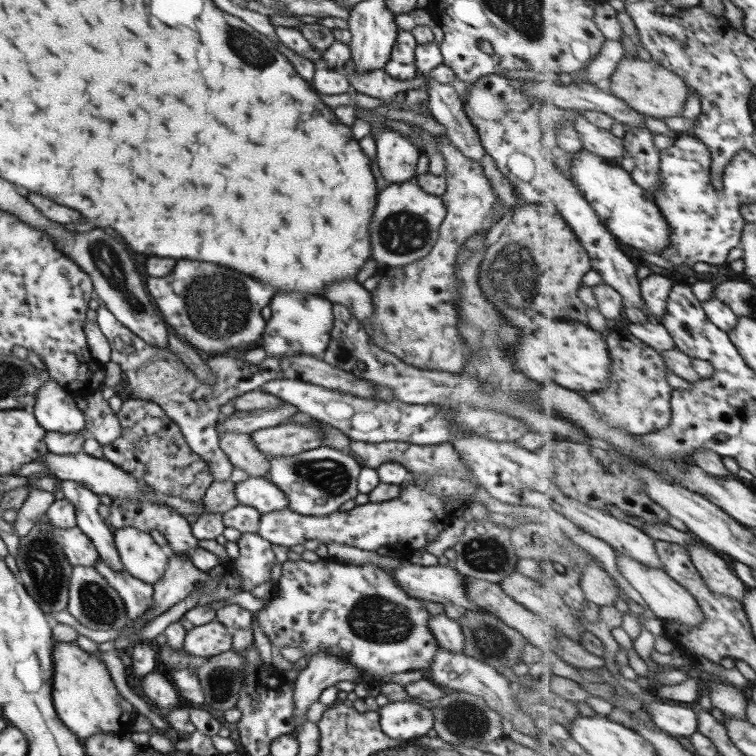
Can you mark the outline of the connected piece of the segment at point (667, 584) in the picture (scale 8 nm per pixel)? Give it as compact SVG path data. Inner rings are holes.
M617 552L618 566L623 576L637 589L650 606L650 612L662 620L682 623L686 627L700 627L706 621L706 614L698 602L680 582L669 576L665 569L652 567L644 562L636 561L630 556Z

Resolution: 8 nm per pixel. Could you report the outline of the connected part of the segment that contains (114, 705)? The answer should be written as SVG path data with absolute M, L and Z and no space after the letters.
M54 642L52 647L55 669L54 678L52 678L52 701L54 701L54 709L62 722L81 741L94 736L94 734L100 734L100 732L108 732L108 734L127 732L128 727L125 722L129 720L133 707L118 693L106 664L98 662L88 652L80 649L76 642Z

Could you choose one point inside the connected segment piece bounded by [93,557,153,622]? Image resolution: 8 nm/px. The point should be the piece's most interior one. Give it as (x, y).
(138, 596)

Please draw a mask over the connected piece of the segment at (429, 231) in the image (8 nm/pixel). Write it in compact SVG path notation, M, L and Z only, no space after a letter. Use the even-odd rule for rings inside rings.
M416 182L391 183L378 194L372 222L368 226L372 259L378 266L387 268L404 266L426 256L436 245L446 213L441 197L424 192Z

